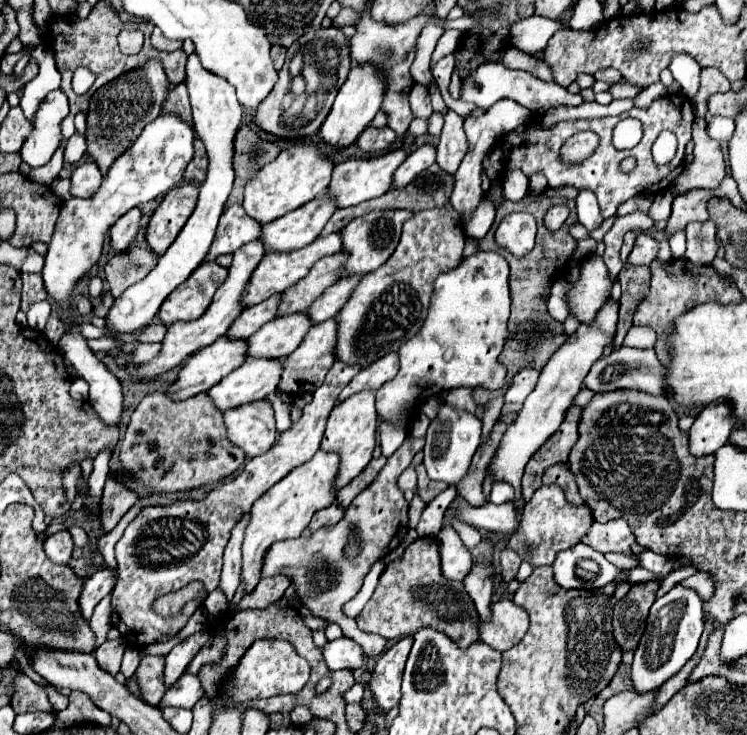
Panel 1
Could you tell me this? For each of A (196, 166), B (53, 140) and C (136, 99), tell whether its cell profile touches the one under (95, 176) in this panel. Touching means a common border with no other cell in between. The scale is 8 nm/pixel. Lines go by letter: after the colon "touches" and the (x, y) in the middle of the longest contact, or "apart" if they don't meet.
A: apart
B: apart
C: touches (98, 168)

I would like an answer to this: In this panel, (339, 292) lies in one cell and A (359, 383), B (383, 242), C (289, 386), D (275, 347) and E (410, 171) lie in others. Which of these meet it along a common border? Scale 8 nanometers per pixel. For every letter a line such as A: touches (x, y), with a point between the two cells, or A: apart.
A: apart
B: touches (350, 275)
C: touches (324, 321)
D: touches (309, 319)
E: apart

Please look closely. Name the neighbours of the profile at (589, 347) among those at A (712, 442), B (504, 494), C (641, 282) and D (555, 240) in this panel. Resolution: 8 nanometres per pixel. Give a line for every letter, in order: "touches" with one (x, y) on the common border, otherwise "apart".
A: apart
B: touches (509, 484)
C: touches (617, 321)
D: touches (554, 352)

